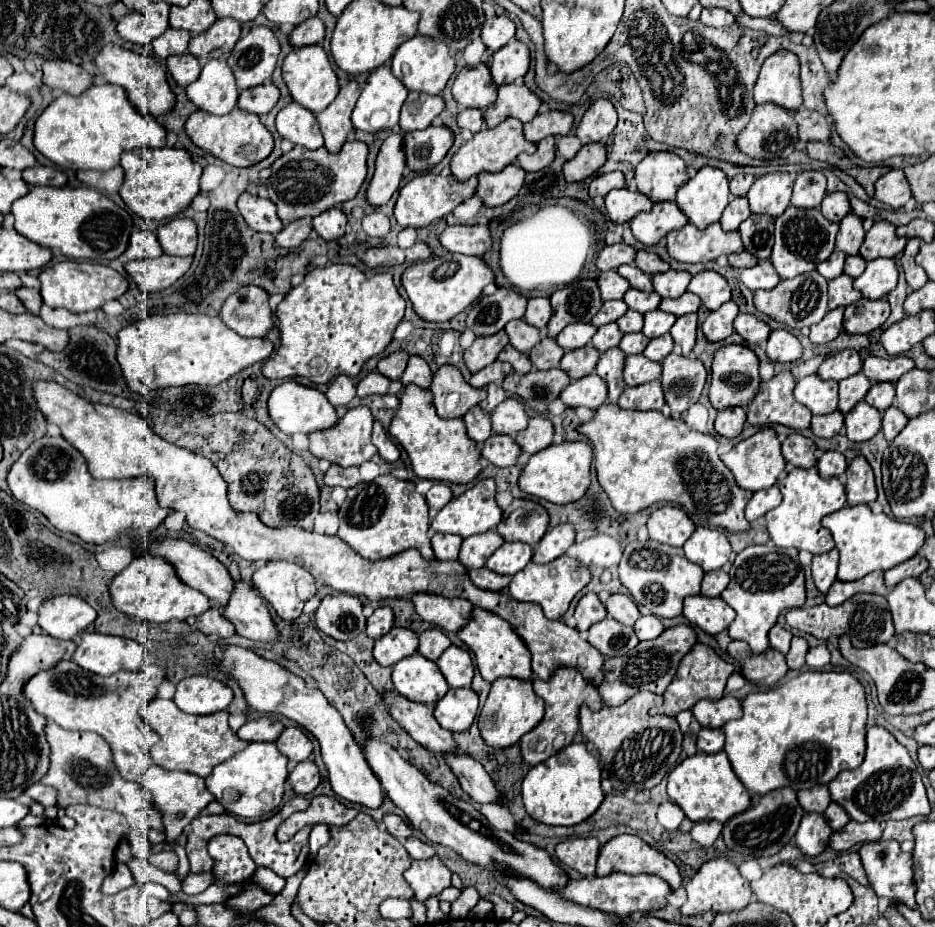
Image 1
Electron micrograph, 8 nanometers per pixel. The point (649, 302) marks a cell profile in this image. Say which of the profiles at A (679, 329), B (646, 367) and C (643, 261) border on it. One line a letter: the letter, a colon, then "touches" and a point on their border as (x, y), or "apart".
A: apart
B: apart
C: apart

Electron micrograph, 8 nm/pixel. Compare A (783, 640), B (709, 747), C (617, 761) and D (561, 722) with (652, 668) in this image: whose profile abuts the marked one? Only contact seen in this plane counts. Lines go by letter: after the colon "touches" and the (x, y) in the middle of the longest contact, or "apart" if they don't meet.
A: apart
B: apart
C: touches (627, 699)
D: touches (600, 697)

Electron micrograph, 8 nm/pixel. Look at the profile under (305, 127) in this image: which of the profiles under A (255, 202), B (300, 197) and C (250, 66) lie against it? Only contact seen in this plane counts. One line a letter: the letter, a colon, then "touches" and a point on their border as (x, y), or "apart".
A: apart
B: touches (308, 147)
C: apart

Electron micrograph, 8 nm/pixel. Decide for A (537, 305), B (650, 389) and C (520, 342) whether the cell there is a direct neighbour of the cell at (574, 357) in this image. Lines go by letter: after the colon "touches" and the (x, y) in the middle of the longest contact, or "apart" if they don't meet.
A: apart
B: apart
C: apart

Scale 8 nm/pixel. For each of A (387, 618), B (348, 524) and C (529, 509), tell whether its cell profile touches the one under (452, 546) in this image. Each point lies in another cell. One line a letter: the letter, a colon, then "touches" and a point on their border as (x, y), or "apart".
A: apart
B: touches (432, 547)
C: apart

